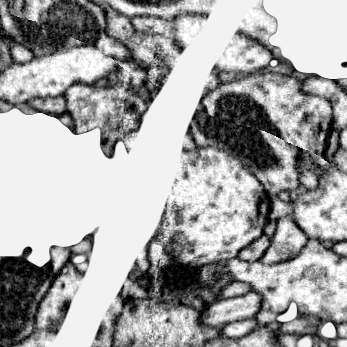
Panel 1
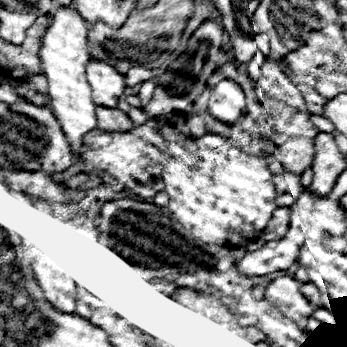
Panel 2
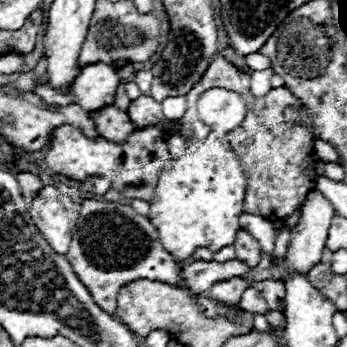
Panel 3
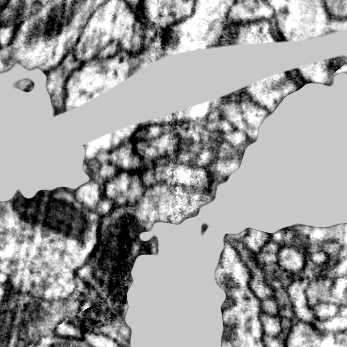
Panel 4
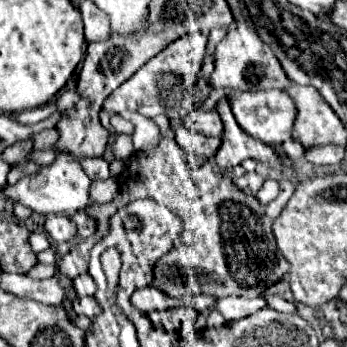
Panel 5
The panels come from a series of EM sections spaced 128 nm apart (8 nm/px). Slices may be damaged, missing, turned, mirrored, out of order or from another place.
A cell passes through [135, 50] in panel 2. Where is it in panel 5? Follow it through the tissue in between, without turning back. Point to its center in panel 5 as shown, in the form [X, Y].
[317, 124]

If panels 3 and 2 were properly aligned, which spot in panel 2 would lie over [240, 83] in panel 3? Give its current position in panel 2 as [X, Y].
[247, 76]

